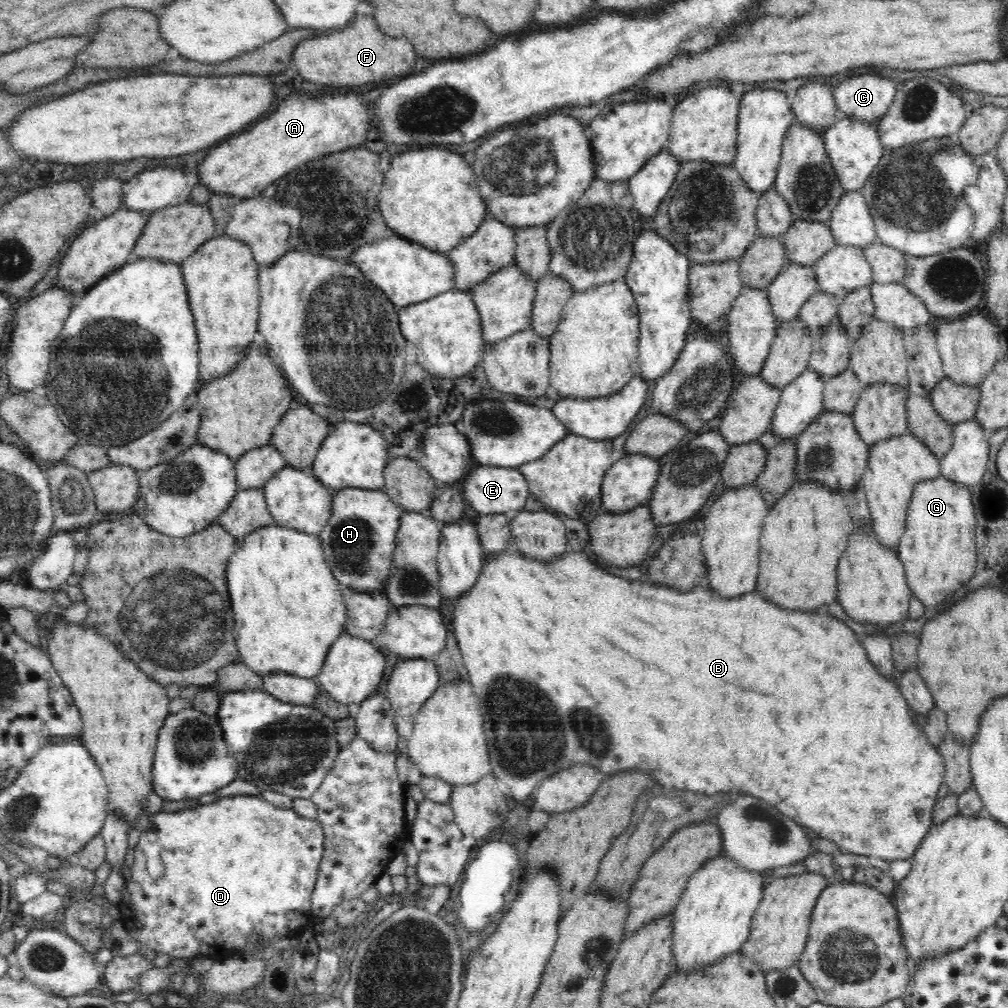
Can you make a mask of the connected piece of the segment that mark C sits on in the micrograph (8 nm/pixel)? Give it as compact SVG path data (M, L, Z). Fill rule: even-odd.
M860 74L845 78L833 88L840 115L866 121L874 126L896 96L899 85L878 74Z

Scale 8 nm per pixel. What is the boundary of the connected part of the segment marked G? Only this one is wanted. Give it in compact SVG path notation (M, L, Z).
M942 475L921 480L914 485L907 510L904 534L897 548L904 565L910 590L926 604L934 606L956 592L976 570L976 542L972 540L976 528L971 487L949 481Z

